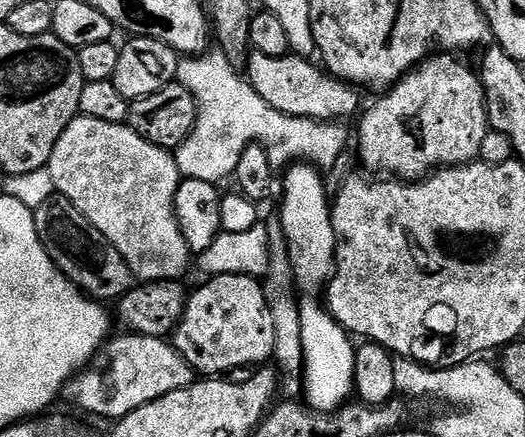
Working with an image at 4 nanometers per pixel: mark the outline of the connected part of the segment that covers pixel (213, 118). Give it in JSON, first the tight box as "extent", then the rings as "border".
{"extent":[174,51,346,185],"border":[[[219,51],[203,52],[201,55],[195,56],[193,59],[182,59],[178,63],[178,75],[176,78],[177,84],[183,85],[192,93],[198,104],[198,118],[194,124],[194,129],[188,135],[188,139],[184,139],[184,143],[174,153],[174,162],[178,164],[178,172],[185,179],[204,179],[204,183],[212,183],[218,185],[222,180],[233,178],[236,171],[236,163],[240,163],[240,155],[244,155],[244,147],[249,145],[263,145],[268,151],[268,159],[272,159],[272,163],[276,167],[289,167],[295,163],[312,163],[315,169],[326,171],[330,169],[342,157],[342,152],[346,149],[346,129],[345,124],[338,121],[317,121],[316,119],[308,119],[307,117],[293,117],[292,115],[283,115],[280,111],[276,111],[272,107],[268,107],[268,103],[264,103],[264,99],[260,99],[260,95],[256,95],[256,91],[250,86],[249,80],[245,76],[242,77],[239,70],[232,64],[225,55]]]}

